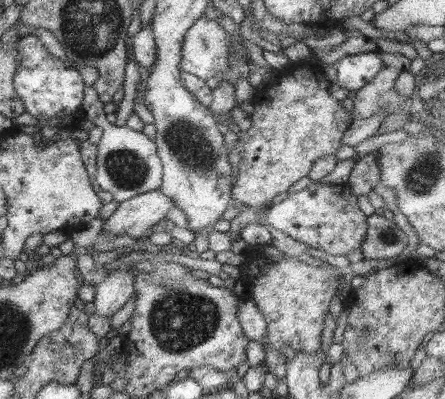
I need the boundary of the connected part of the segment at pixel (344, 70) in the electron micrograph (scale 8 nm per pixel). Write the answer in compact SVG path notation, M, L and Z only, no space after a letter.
M377 51L344 56L334 63L338 84L349 91L360 90L371 83L384 67Z

